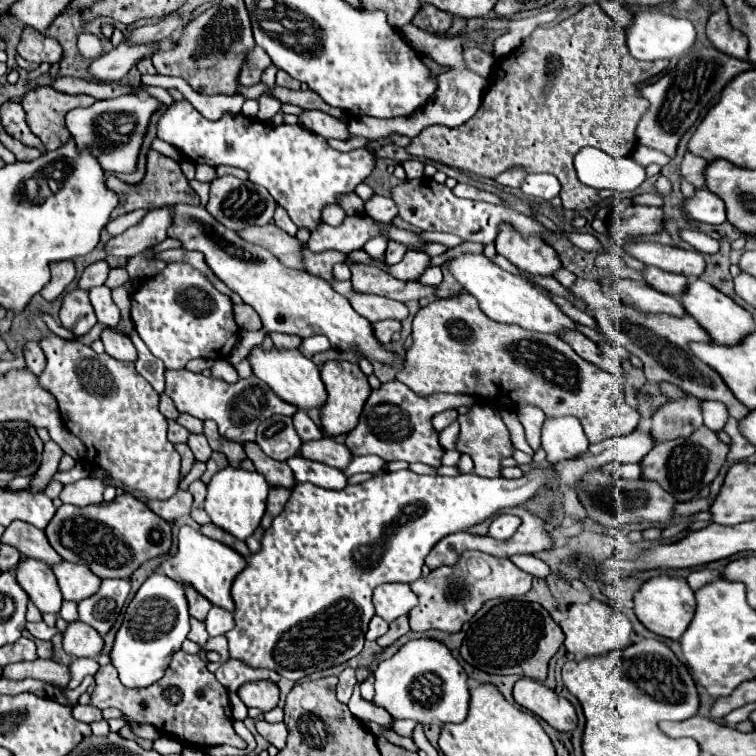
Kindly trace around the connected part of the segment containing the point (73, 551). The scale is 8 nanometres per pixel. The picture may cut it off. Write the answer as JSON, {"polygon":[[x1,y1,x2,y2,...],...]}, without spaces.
{"polygon":[[120,493,112,503,100,503,100,505,88,505,88,507,74,507,74,505,62,505,52,523,44,529,48,543,54,547,54,551,70,563,86,565,94,575,100,579,130,579,130,575,148,559,160,557,168,553,172,545,170,525,160,519,156,513,152,513,144,503,134,499,130,493]]}

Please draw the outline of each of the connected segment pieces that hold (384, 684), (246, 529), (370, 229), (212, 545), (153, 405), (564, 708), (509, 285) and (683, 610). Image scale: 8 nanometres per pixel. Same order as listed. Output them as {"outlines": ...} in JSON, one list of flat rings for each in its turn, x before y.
{"outlines":[[[434,639,408,641,394,657,382,661,374,671,376,707,386,709,394,719,412,719,420,725,460,723,468,715,468,677,446,645]],[[226,467,222,471,218,471,212,481,208,483,208,493,206,493,206,503,204,503,204,511,208,513,210,521,224,529,226,533,234,535,236,539,244,541,248,539,260,525,260,519,266,511,266,497,268,497,268,483,266,479,254,471,244,471,244,469,234,469,234,467]],[[354,215,346,217,340,227,330,227,322,223,316,231,312,231,310,241,306,245,312,253,334,249,344,255,350,255,352,251,362,249,364,243,376,235,382,235,382,231,374,219,370,219,368,215]],[[180,527,178,531,178,553,156,567,156,573,170,575,182,587,192,587,200,595,204,595,212,605,222,607,226,611,234,611,234,603,230,597,230,585,234,577,246,567,246,561,230,547,224,547,218,541,206,539,200,531,192,527]],[[54,333,44,335,40,339,40,347,48,361,44,373,38,377,40,385,56,397,66,429,86,445,86,459,96,459,96,465,100,465,112,479,122,481,130,489,142,491,150,499,170,499,178,491,180,455,166,439,168,423,158,409,158,393,152,385,134,369,132,363,116,361,106,353,98,355,92,347,76,341,64,341]],[[520,677,512,687,512,695,518,705,522,705,524,709,542,717,554,729,568,733,576,727,576,711,574,711,572,703,568,699,560,697,556,691,548,689,546,685,538,683,534,679]],[[466,253,452,259,450,271,462,283,462,287,478,299,480,309,498,323,512,323,518,327,526,327,528,331,550,333,556,337,562,337,562,333,566,331,576,331,576,323,546,295,542,295,526,279,500,269,482,253]],[[660,575,642,585,642,589,634,597,634,613,640,619,640,623,666,639,680,641,684,631,688,629,692,615,696,613,696,601,694,601,694,591,688,587,686,579,670,577,670,575]]]}

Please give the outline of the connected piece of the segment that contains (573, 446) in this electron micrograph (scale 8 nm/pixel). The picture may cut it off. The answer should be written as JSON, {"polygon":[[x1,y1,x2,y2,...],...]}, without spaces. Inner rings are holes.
{"polygon":[[574,417,546,419,542,427,542,449,546,451,546,461,554,467,560,461,580,457,588,449,588,439]]}

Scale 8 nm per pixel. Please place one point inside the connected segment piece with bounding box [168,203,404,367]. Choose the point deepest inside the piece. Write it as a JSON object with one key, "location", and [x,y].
{"location":[290,301]}

